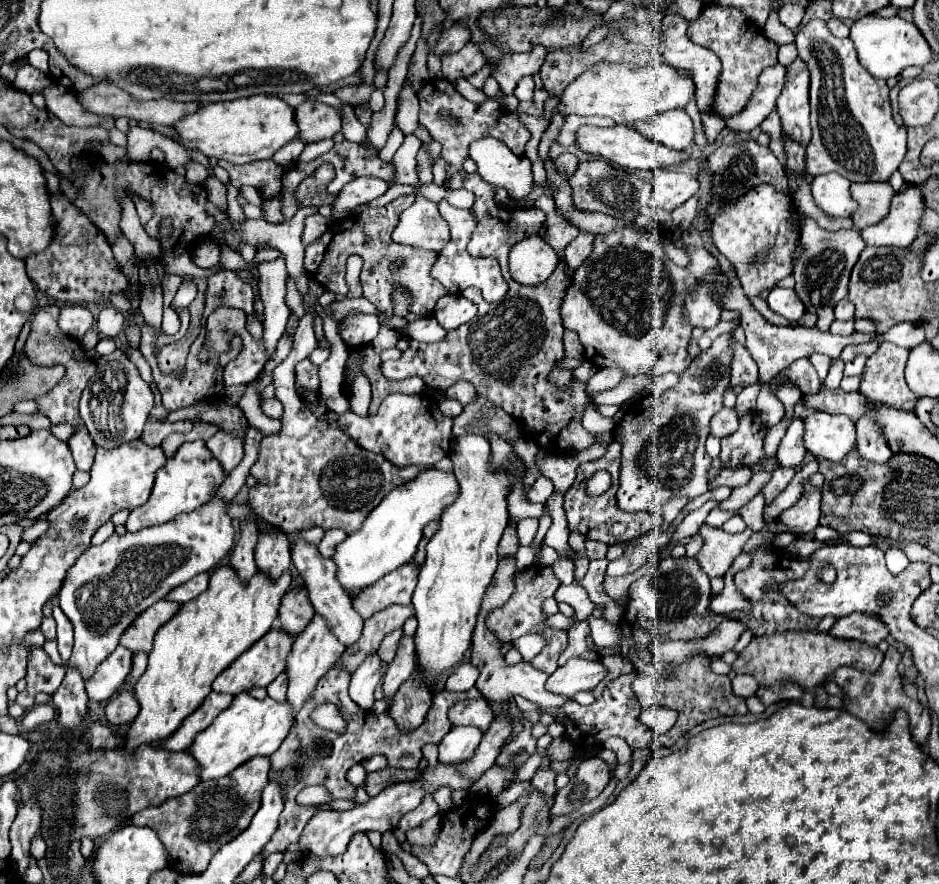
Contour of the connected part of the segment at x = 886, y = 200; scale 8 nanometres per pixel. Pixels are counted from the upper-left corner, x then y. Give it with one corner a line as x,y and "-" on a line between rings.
889,182
851,184
851,196
859,202
859,210
853,214
853,224
861,230
881,222
889,214
893,194
895,192

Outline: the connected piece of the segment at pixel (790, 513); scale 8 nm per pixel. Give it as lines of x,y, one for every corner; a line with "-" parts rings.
805,482
803,494
807,494
807,498
801,498
795,506
787,508
779,520
781,524
793,534
807,534
813,532
815,526
819,524
819,500
821,500
821,492
817,488
811,486
811,482

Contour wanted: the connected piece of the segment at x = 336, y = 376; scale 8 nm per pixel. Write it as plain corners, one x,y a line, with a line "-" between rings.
319,303
316,304
316,313
323,318
323,336
329,342
331,350
331,356
319,366
319,378
321,378
319,392
329,410
333,410
335,414
343,414
349,408
349,402
343,394
343,368
349,350
339,336
337,322
331,320
331,316
326,314

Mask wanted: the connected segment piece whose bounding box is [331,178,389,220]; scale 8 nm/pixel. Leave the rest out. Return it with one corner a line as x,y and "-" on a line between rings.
355,178
353,182
345,184
345,188
341,188
335,202
331,204
333,218
335,220
345,218
359,204
367,204
367,202
379,198
381,194
385,194
387,188
389,188
389,184
381,178

